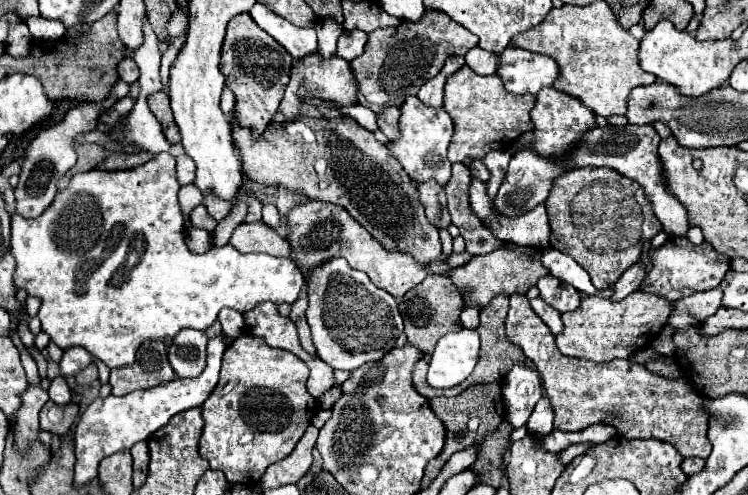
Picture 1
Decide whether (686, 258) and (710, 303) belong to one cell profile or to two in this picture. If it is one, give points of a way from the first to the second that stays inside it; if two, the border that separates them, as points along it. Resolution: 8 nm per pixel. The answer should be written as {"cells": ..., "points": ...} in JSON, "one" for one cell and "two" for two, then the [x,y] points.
{"cells":"two","points":[[673,304],[682,297],[687,297],[688,295],[693,295],[694,293],[700,291],[708,291],[708,289],[718,287]]}

